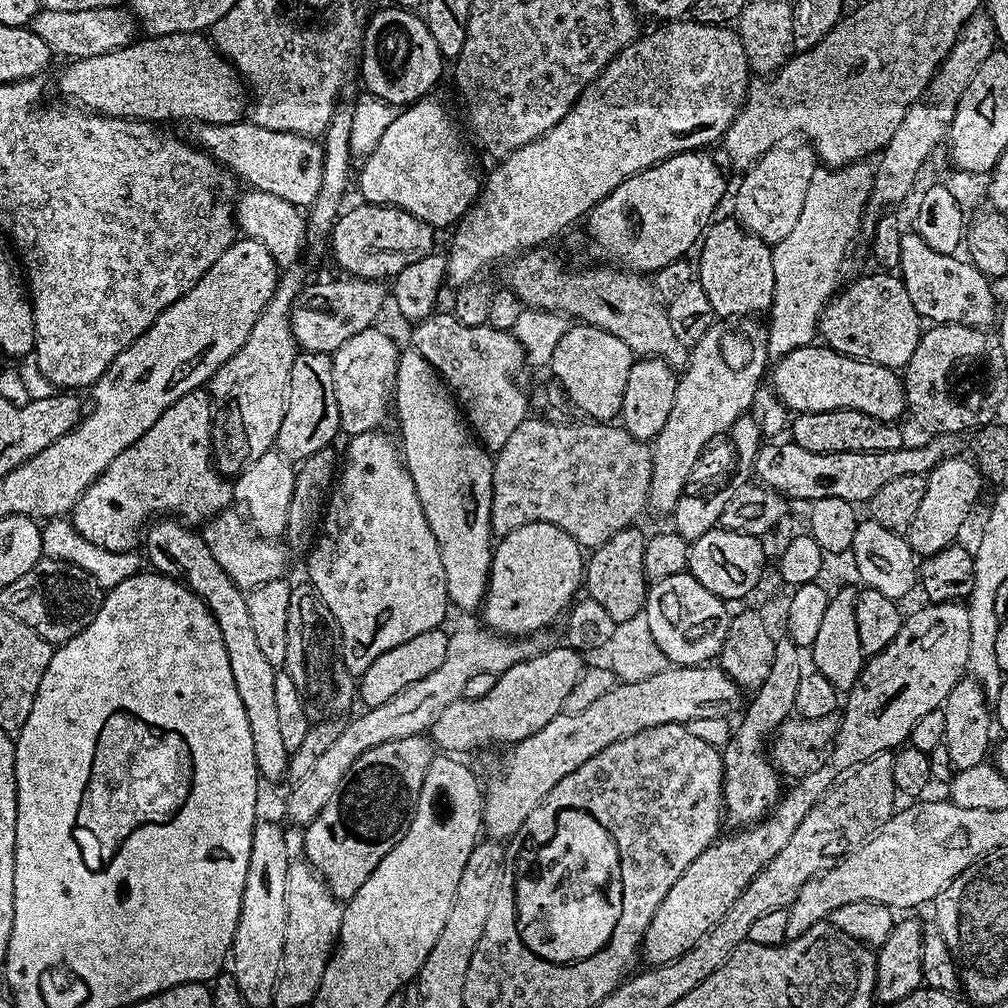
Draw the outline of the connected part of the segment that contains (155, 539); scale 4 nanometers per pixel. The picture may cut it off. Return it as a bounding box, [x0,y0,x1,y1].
[142,518,290,781]

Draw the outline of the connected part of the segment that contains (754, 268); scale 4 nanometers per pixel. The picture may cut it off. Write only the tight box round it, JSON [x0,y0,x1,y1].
[698,218,774,318]

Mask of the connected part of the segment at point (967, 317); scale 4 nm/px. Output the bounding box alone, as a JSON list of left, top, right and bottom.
[898,230,998,329]

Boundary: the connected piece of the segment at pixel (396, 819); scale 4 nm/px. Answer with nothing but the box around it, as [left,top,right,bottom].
[303,734,434,902]

